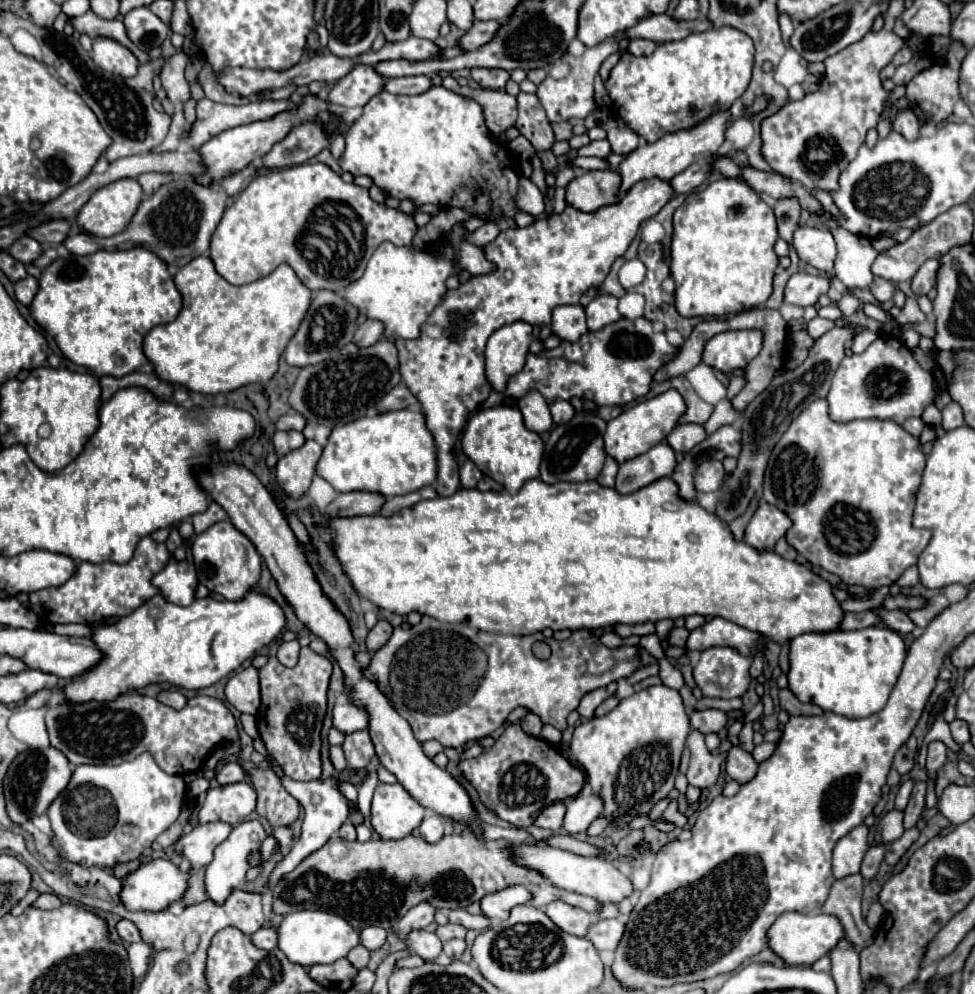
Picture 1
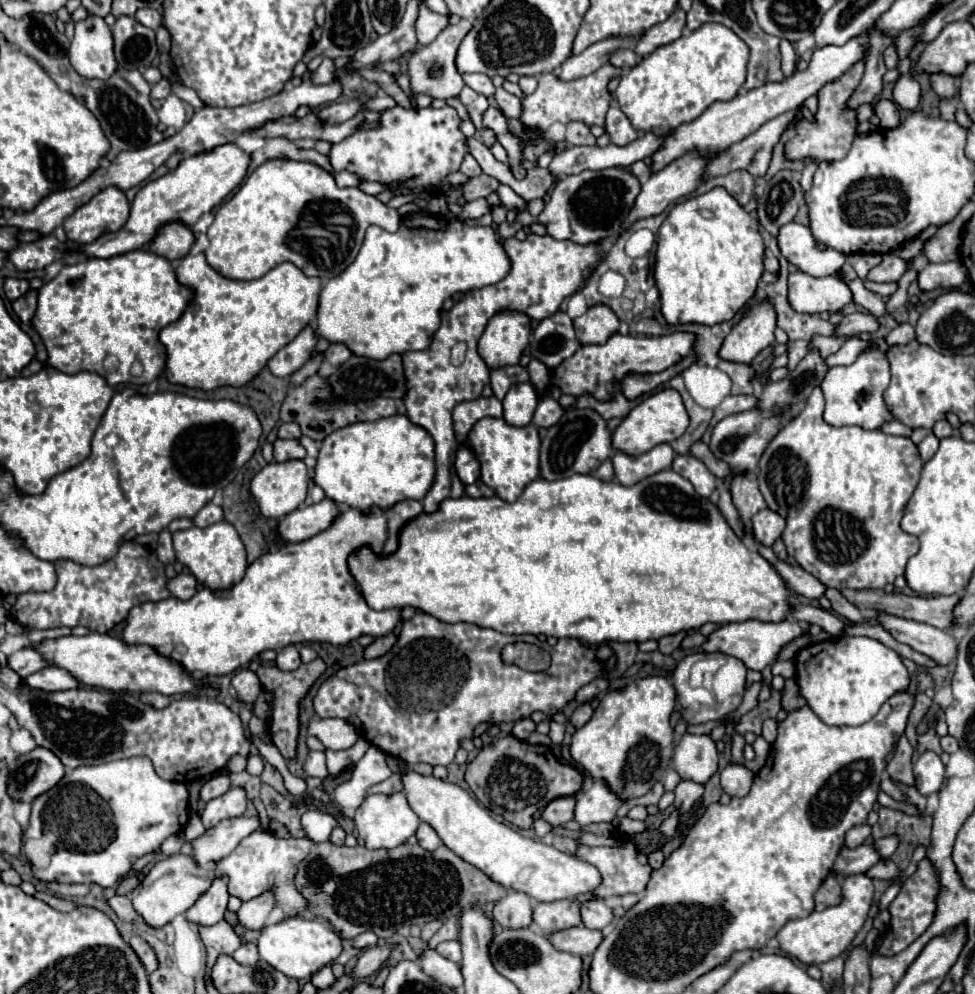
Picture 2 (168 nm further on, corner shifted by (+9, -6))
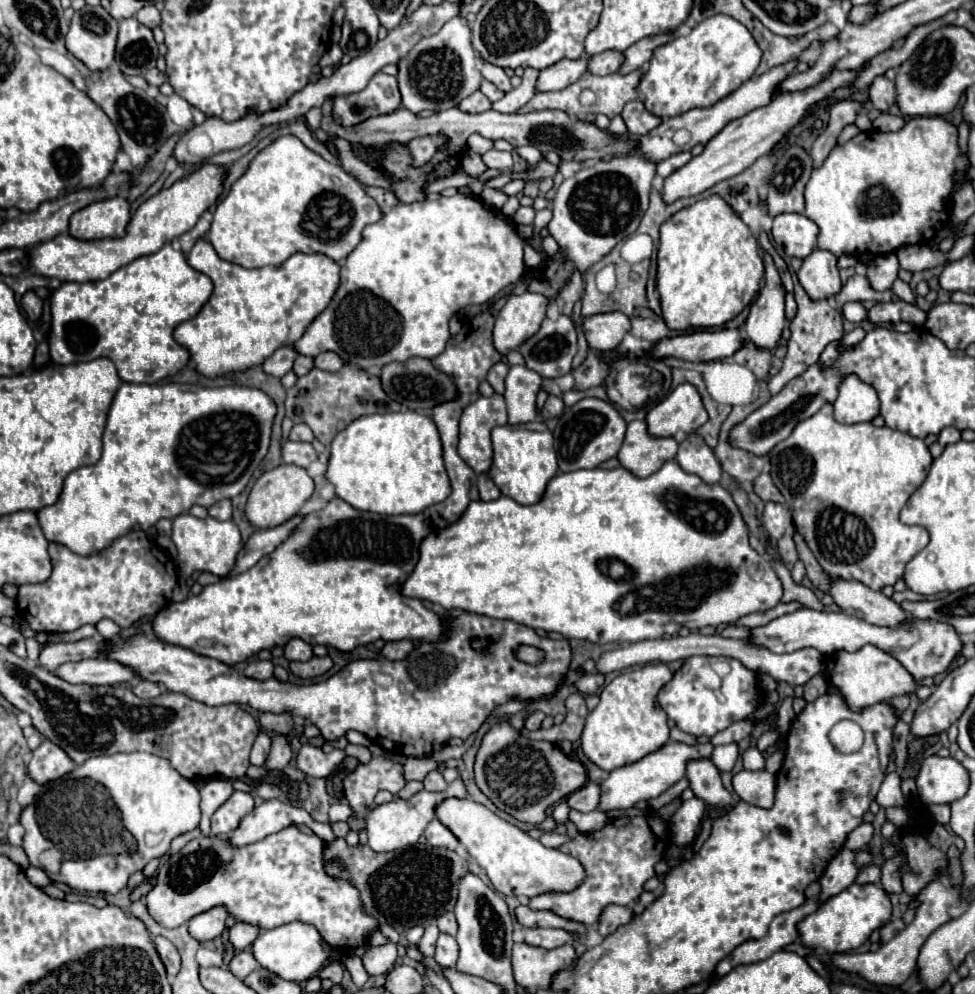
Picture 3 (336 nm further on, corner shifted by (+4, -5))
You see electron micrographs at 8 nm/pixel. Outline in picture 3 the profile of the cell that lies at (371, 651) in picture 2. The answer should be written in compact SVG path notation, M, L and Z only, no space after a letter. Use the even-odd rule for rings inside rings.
M408 639L392 641L392 643L386 643L386 645L384 645L382 655L384 655L386 659L406 659L412 649L414 649L414 643L408 641Z

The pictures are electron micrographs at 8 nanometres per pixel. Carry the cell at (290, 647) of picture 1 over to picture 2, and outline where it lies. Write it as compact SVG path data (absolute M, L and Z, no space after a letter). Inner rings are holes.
M285 646L285 648L281 648L281 650L277 652L277 660L275 660L275 664L277 664L277 668L283 670L283 672L299 668L301 660L299 660L299 652L297 652L297 648L295 648L295 646Z

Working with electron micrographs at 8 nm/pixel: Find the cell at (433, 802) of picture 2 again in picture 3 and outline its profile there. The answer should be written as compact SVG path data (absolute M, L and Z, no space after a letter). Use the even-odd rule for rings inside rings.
M446 799L436 807L436 817L458 837L470 857L486 871L494 889L508 897L534 897L548 891L572 891L584 881L584 867L560 849L548 849L516 825L500 819L472 799Z

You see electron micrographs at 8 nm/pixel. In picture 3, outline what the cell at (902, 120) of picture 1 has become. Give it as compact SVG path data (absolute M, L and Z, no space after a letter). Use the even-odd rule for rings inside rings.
M878 75L868 87L868 97L878 111L888 111L896 101L896 87L884 75Z

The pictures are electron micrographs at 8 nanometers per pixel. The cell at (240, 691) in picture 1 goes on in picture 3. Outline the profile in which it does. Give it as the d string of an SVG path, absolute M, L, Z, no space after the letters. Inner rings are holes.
M250 661L248 667L244 669L244 675L248 677L254 677L258 681L264 681L264 679L270 679L272 677L272 671L274 671L274 663L272 661Z

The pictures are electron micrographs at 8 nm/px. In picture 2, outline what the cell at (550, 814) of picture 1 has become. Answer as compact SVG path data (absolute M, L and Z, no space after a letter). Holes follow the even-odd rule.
M567 796L567 798L559 798L553 800L551 804L547 804L547 808L543 810L541 818L545 822L551 824L551 828L559 828L563 824L567 824L569 820L573 820L573 806L575 806L575 796Z

